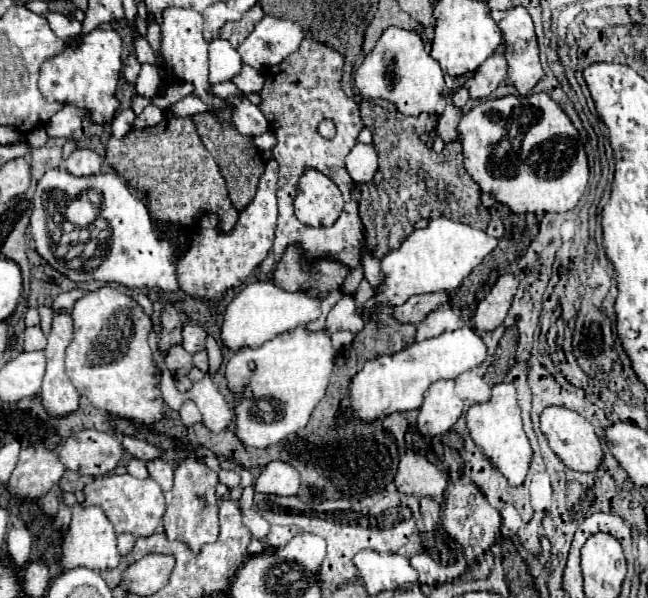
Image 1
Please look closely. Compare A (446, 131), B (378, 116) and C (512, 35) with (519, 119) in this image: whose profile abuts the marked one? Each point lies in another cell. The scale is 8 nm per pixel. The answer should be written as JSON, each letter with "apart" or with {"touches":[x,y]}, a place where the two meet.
{"A":{"touches":[457,126]},"B":{"touches":[465,168]},"C":{"touches":[523,95]}}

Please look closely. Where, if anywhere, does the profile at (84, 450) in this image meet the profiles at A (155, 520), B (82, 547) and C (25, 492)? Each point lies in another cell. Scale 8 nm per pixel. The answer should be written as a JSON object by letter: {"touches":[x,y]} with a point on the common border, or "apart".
{"A":{"touches":[103,475]},"B":"apart","C":{"touches":[59,460]}}

